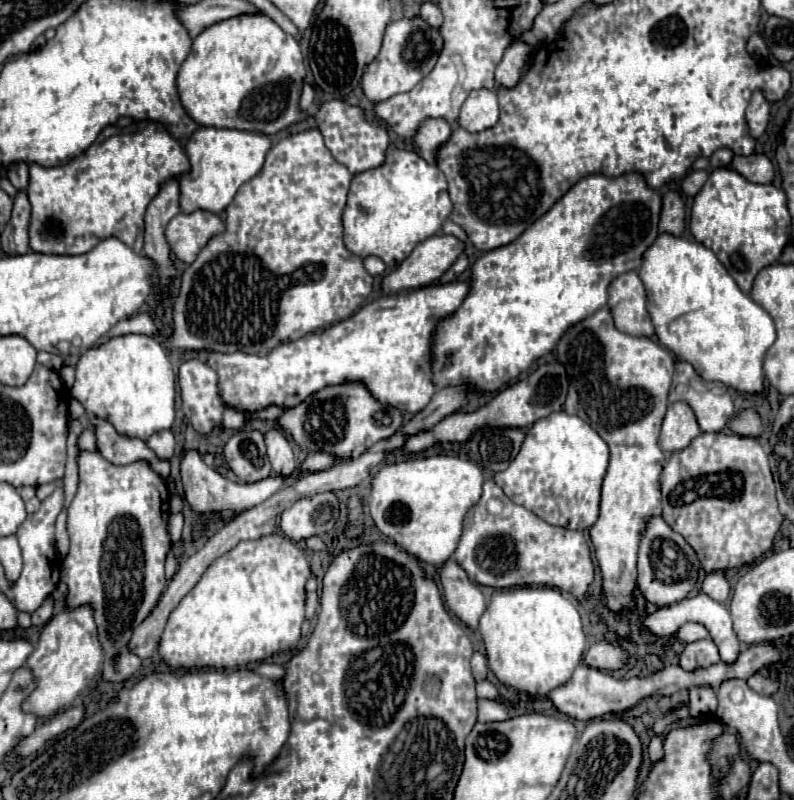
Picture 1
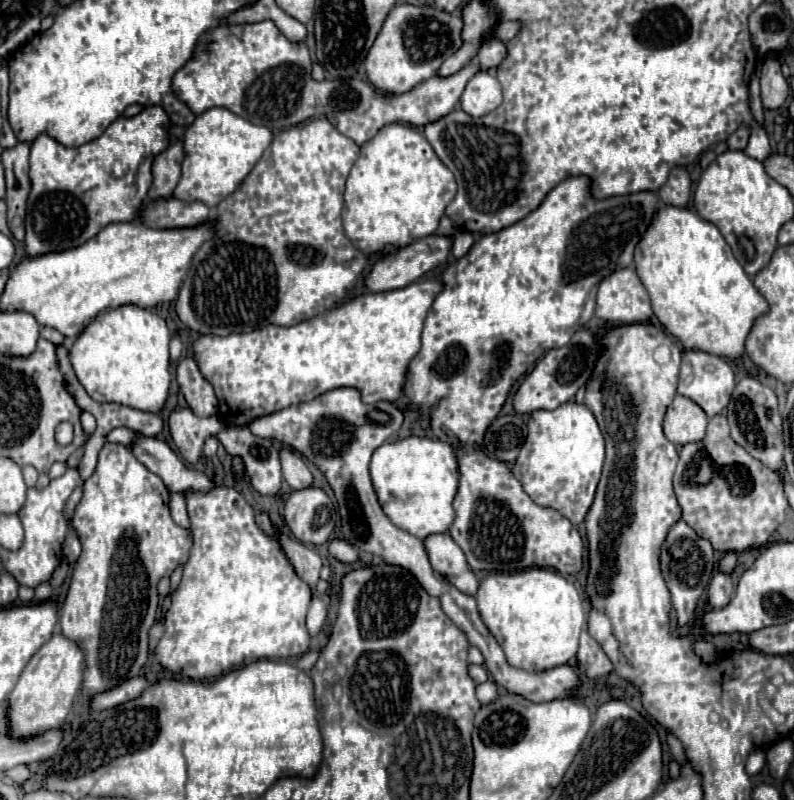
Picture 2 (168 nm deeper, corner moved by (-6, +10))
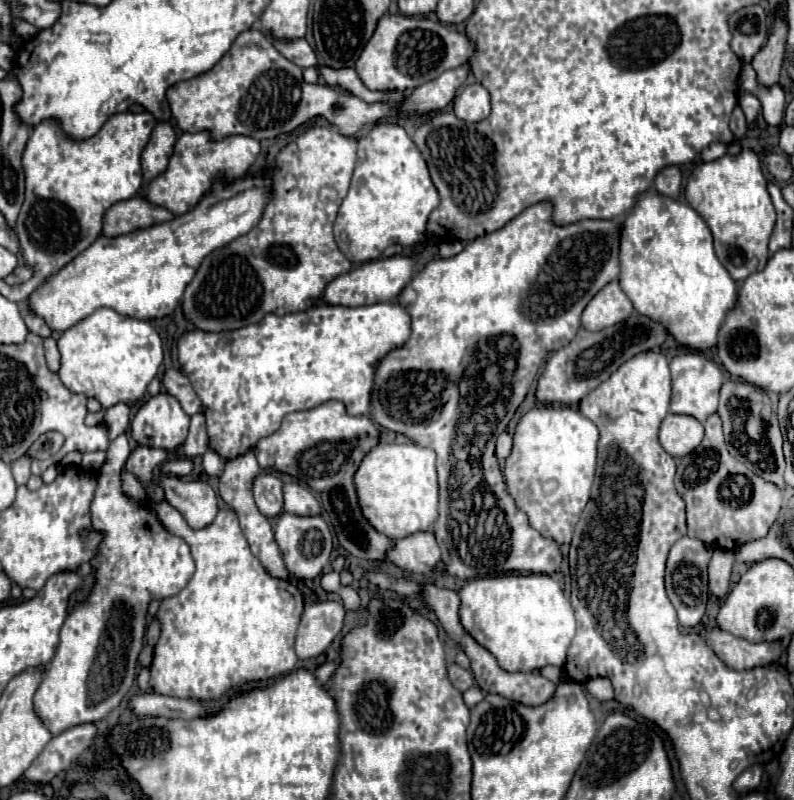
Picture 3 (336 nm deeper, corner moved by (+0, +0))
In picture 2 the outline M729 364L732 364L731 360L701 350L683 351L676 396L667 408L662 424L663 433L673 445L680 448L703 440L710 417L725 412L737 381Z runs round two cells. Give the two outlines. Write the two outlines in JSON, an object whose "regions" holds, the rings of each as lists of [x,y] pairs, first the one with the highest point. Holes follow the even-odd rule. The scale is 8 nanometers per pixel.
{"regions":[[[[701,350],[683,351],[676,395],[693,400],[705,411],[707,417],[720,415],[725,412],[737,381],[737,376],[733,378],[733,370],[729,364],[732,364],[731,360]]],[[[676,395],[668,406],[664,420],[663,433],[678,448],[690,442],[703,440],[710,417],[690,398]]]]}

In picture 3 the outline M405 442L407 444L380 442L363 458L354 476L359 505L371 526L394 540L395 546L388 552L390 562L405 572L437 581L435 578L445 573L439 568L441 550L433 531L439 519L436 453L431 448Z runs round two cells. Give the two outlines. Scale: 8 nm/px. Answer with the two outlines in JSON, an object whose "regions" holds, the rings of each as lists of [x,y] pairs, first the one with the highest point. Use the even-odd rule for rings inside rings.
{"regions":[[[[380,442],[363,458],[354,476],[358,490],[359,505],[365,518],[375,530],[388,538],[399,540],[413,534],[430,532],[439,519],[439,482],[436,470],[436,453],[431,448],[418,446],[413,442],[407,444],[385,444]]],[[[433,530],[394,540],[394,544],[388,557],[398,568],[423,575],[431,581],[437,581],[437,576],[445,576],[444,571],[439,568],[441,550]]]]}

